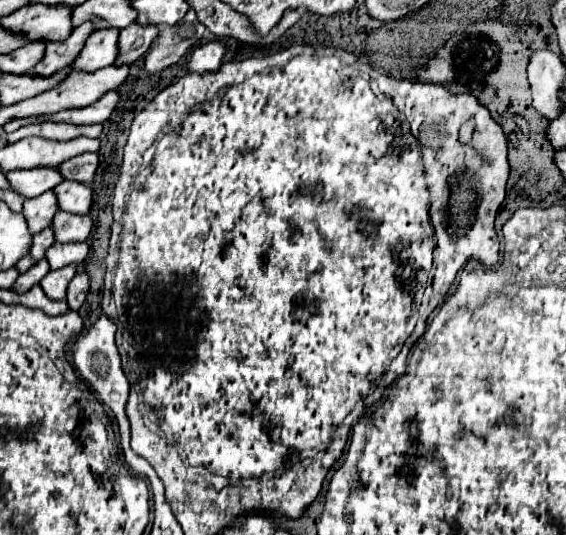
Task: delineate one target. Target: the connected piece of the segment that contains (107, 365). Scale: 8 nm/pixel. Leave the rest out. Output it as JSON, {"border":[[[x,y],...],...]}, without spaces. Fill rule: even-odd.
{"border":[[[102,315],[94,327],[88,329],[86,335],[80,335],[78,341],[74,343],[72,351],[74,351],[74,365],[80,373],[80,377],[100,395],[100,401],[112,409],[114,417],[116,417],[116,423],[118,423],[118,429],[120,429],[120,445],[122,445],[122,451],[124,451],[124,459],[126,463],[132,467],[132,471],[140,477],[144,477],[150,487],[152,487],[152,493],[164,493],[164,487],[162,487],[162,481],[158,479],[156,471],[152,469],[150,463],[146,463],[146,459],[138,457],[132,449],[130,449],[130,421],[126,417],[126,403],[128,403],[128,395],[130,395],[130,385],[128,385],[128,379],[122,371],[122,361],[120,361],[120,353],[116,349],[116,341],[114,341],[114,333],[116,333],[116,325],[106,317]]]}

